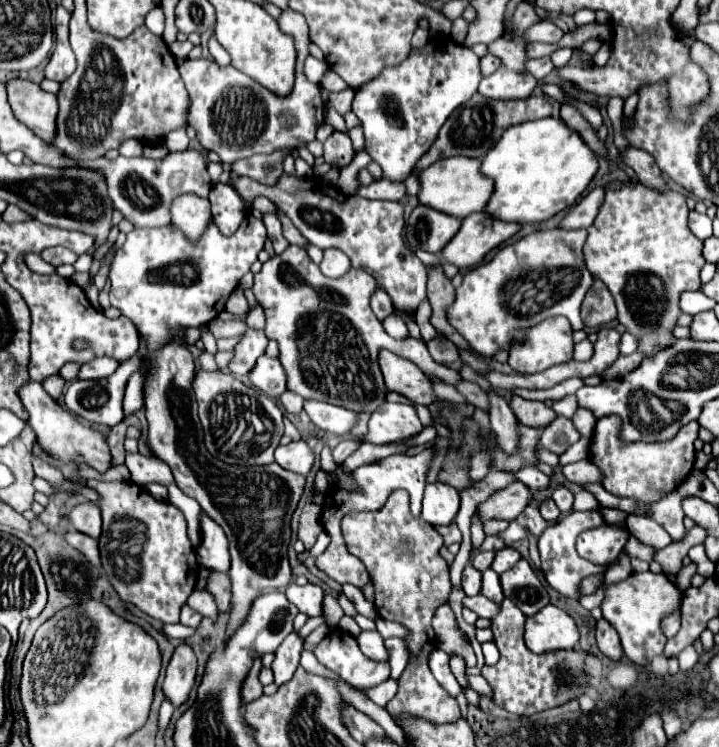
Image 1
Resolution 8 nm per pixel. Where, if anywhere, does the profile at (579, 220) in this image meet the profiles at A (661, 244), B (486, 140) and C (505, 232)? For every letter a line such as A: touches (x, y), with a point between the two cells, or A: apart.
A: touches (599, 209)
B: apart
C: apart

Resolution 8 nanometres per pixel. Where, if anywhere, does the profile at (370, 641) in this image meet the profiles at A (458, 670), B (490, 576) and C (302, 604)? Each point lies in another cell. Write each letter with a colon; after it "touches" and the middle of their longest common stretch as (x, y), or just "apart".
A: apart
B: apart
C: apart

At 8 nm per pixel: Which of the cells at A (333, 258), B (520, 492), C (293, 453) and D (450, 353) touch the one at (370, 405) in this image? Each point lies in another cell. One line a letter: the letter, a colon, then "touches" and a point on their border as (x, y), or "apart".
A: touches (331, 277)
B: apart
C: apart
D: touches (432, 356)

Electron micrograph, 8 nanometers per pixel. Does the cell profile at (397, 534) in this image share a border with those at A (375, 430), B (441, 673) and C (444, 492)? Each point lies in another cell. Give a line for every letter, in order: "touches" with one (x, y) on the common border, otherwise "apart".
A: apart
B: touches (435, 678)
C: touches (426, 522)

